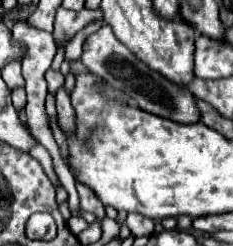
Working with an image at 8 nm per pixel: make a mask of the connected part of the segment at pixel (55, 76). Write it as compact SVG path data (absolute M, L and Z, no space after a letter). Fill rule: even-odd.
M49 69L49 71L45 73L45 79L47 79L47 83L49 83L49 93L53 93L53 95L55 95L57 87L63 85L63 73L61 73L61 71Z

